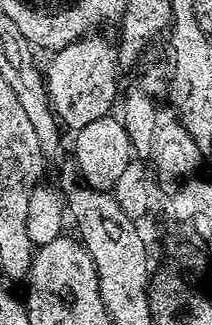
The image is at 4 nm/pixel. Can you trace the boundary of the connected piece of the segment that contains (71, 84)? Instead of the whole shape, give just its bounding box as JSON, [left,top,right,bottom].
[44,34,117,130]

